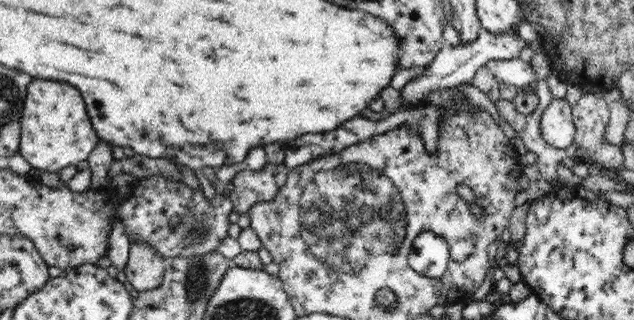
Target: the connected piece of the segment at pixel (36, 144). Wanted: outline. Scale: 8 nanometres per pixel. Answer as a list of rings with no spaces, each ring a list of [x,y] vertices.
[[[35,80],[27,88],[27,100],[21,114],[21,144],[19,153],[32,168],[57,173],[65,166],[76,166],[94,152],[101,141],[93,129],[87,106],[77,88],[53,82]]]

